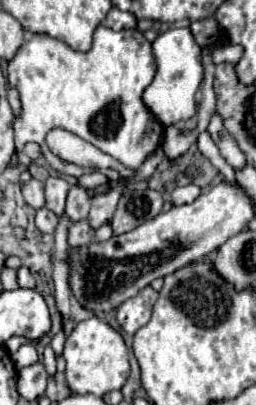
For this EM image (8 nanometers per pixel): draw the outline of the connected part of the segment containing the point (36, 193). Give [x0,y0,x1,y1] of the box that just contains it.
[21,179,45,209]

